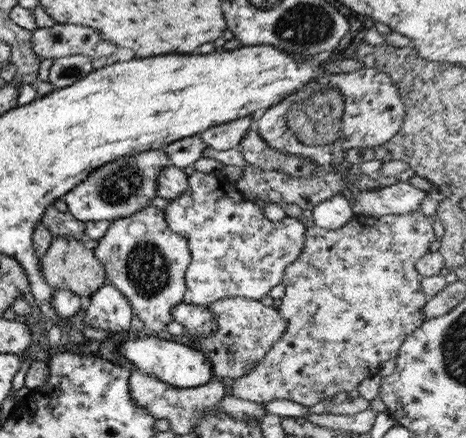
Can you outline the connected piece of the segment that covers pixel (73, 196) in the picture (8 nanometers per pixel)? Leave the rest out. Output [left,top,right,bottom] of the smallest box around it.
[63,147,169,223]

